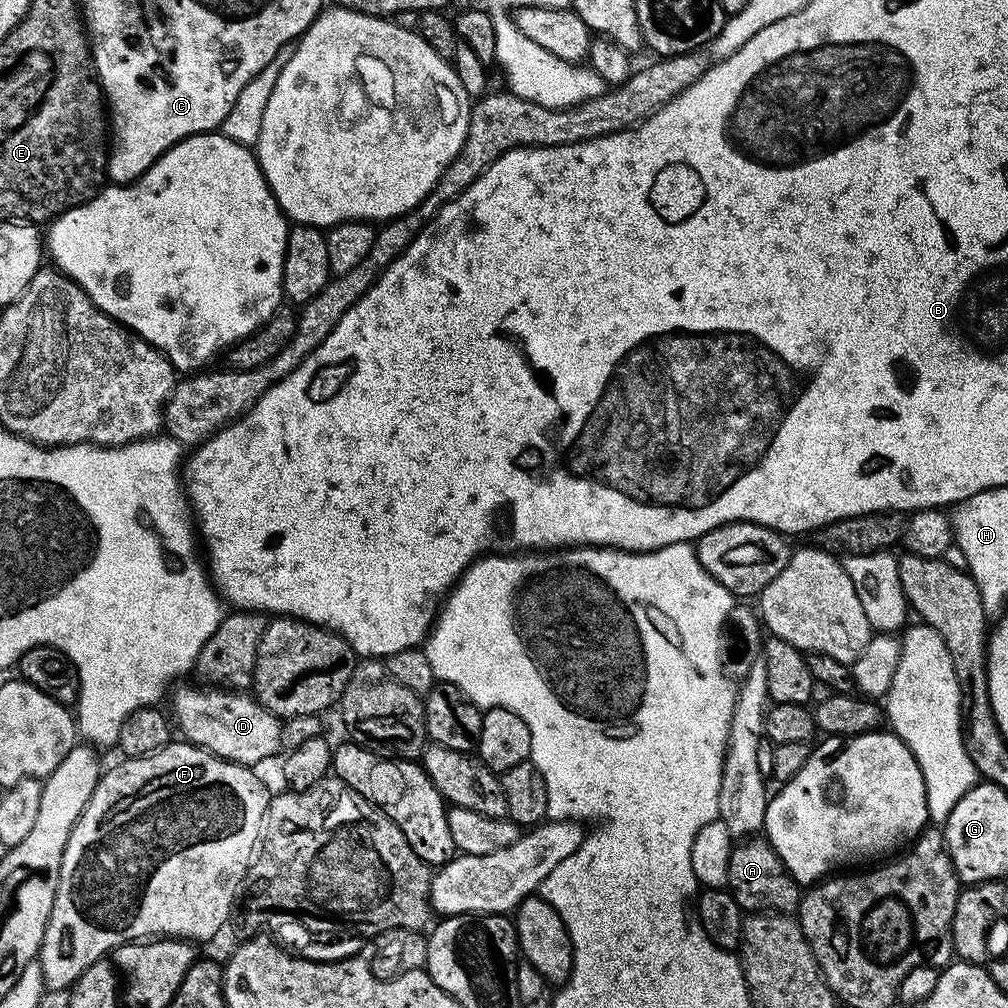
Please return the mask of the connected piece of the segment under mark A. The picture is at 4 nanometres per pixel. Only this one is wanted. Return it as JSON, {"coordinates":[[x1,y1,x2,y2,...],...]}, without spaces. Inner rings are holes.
{"coordinates":[[745,838,733,847,730,854,730,874,726,885,727,891,731,892,734,902,745,913,755,914,757,912,782,912,792,914,799,909,800,897,802,895,801,885,797,884,795,876,788,872,788,867,778,858,774,846,764,838]]}

